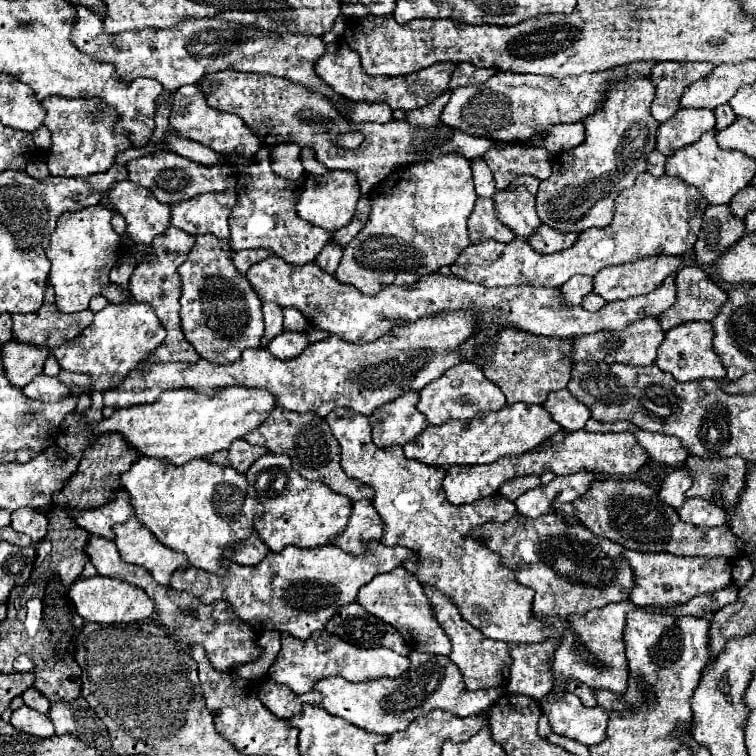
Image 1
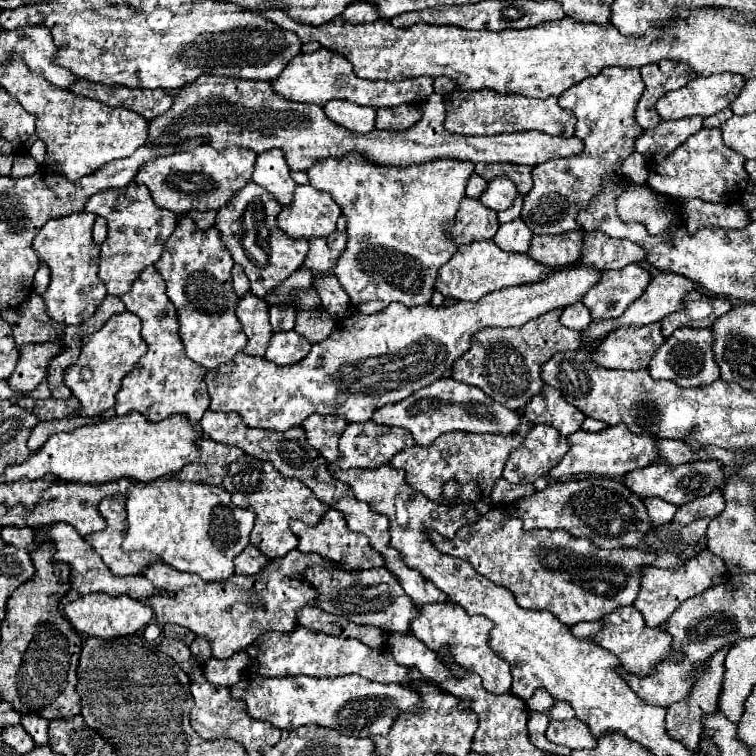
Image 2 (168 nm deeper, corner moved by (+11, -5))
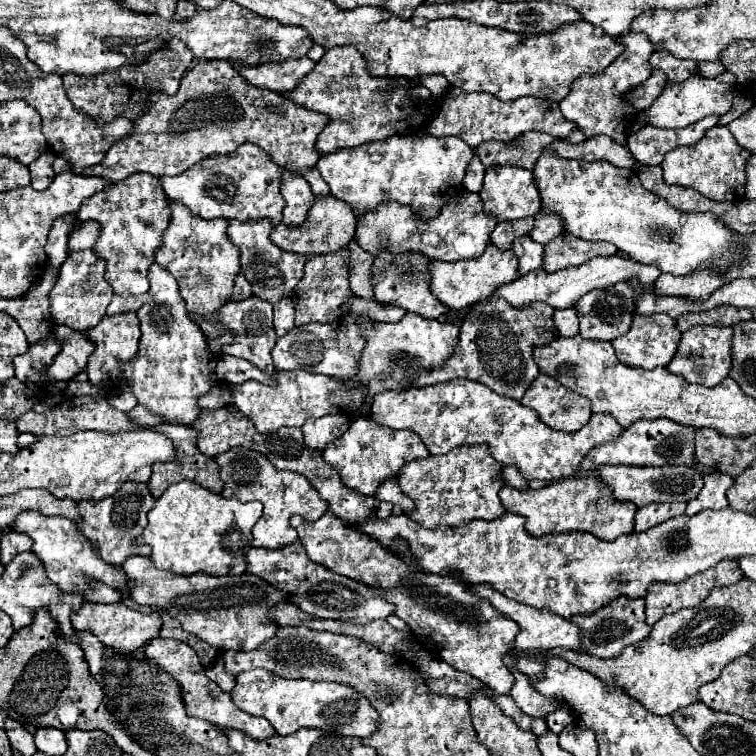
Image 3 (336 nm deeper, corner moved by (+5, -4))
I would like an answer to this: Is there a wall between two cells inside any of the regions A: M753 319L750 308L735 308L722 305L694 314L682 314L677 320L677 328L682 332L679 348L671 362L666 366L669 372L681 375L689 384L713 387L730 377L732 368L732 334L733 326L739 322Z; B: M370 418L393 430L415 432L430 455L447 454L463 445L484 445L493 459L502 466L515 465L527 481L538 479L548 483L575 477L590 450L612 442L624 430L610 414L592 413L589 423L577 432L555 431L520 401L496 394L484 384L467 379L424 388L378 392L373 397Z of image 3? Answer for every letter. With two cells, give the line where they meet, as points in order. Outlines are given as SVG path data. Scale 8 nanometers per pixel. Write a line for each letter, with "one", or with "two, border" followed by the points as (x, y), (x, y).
A: two, border (731, 327), (696, 324), (682, 333)
B: one

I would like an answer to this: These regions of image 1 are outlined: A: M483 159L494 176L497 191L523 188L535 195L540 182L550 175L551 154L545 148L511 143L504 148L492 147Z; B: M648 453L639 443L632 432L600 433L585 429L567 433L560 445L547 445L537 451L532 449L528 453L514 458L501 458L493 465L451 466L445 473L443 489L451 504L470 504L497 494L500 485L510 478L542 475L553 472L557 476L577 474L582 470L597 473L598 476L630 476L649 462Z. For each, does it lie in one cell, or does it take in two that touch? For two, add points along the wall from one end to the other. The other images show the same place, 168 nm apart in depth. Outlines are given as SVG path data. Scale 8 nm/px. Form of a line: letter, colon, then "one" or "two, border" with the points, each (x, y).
A: two, border (541, 180), (527, 174), (522, 174), (517, 176), (507, 186), (508, 188)
B: one

